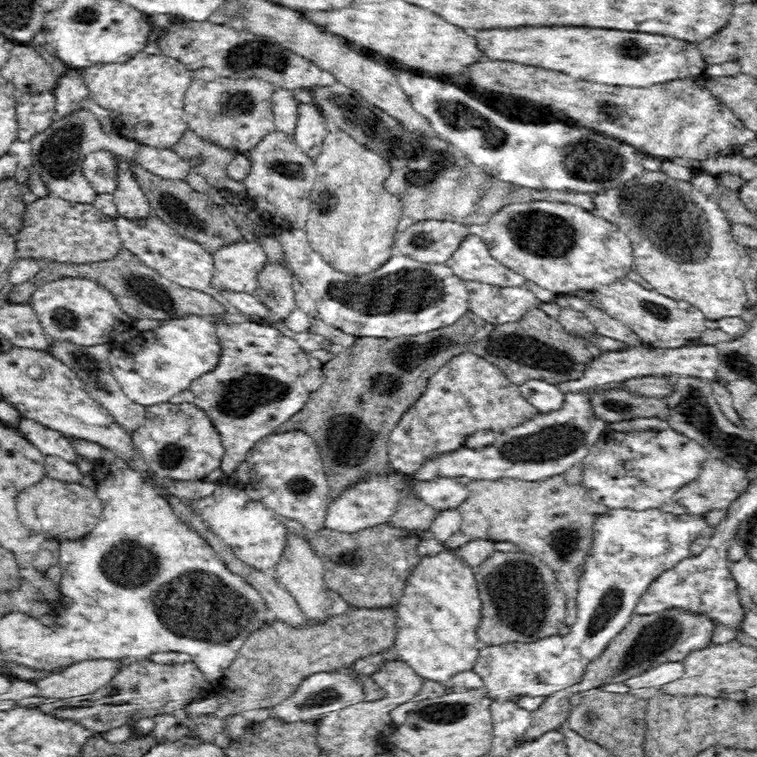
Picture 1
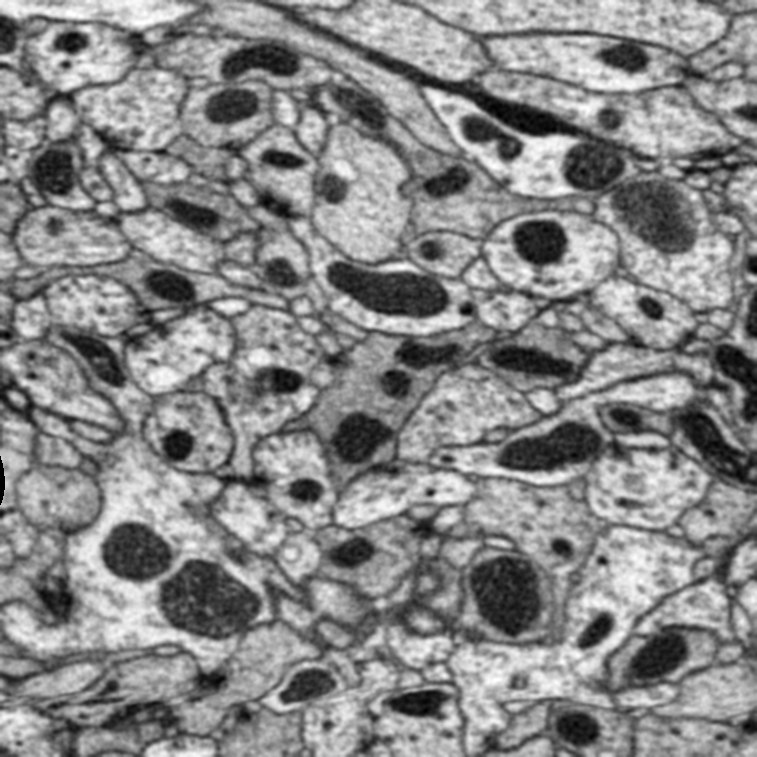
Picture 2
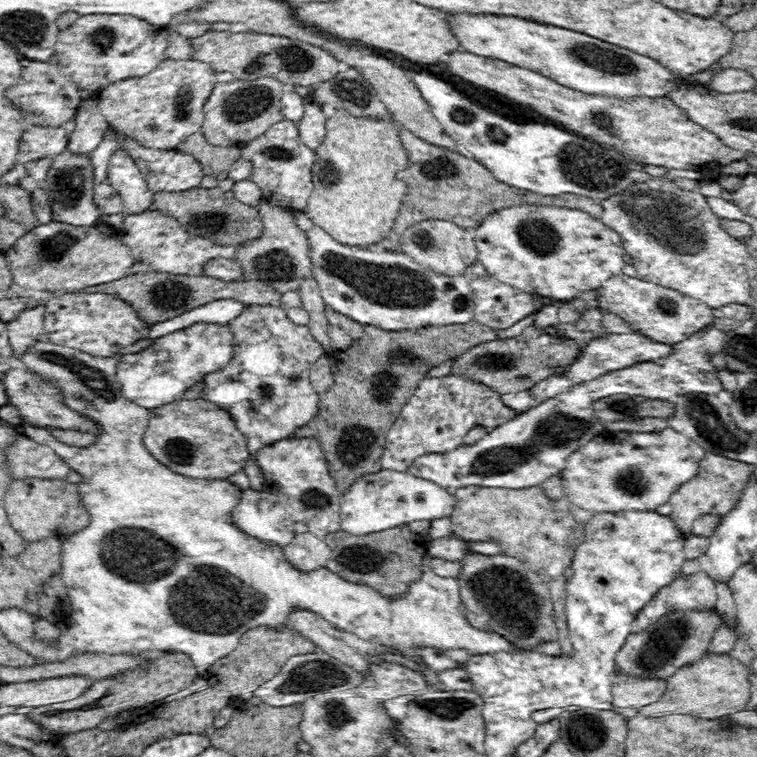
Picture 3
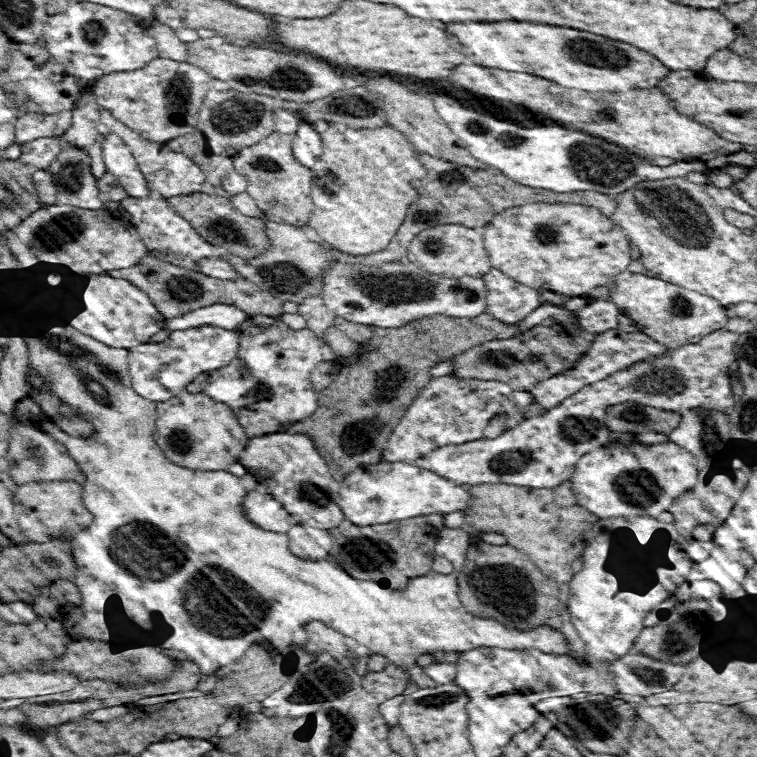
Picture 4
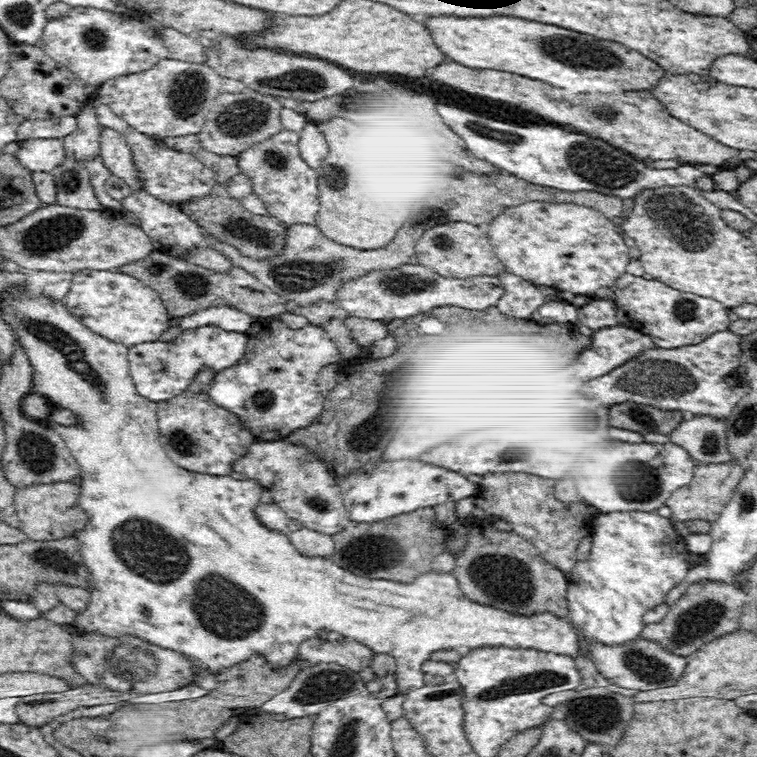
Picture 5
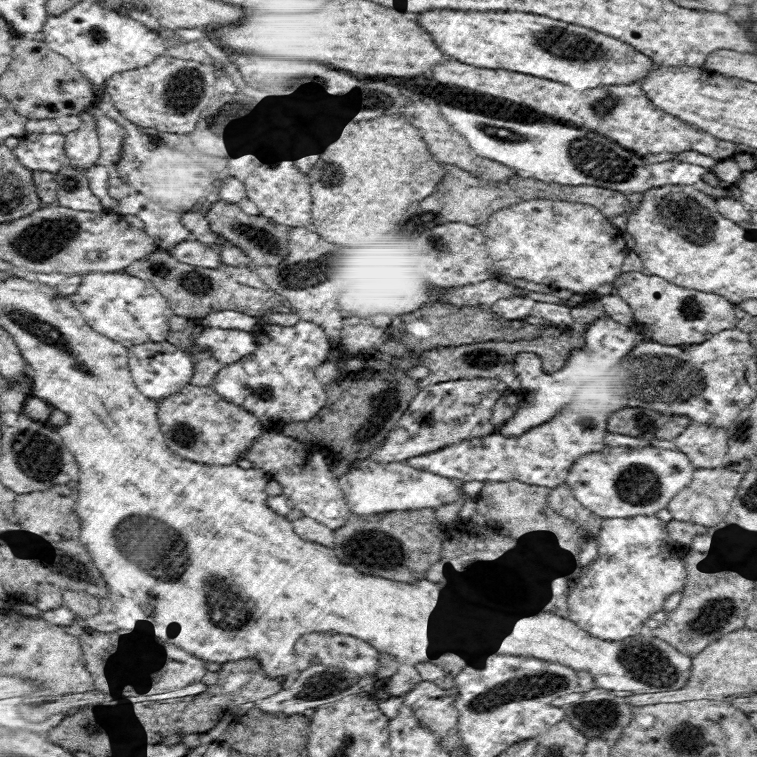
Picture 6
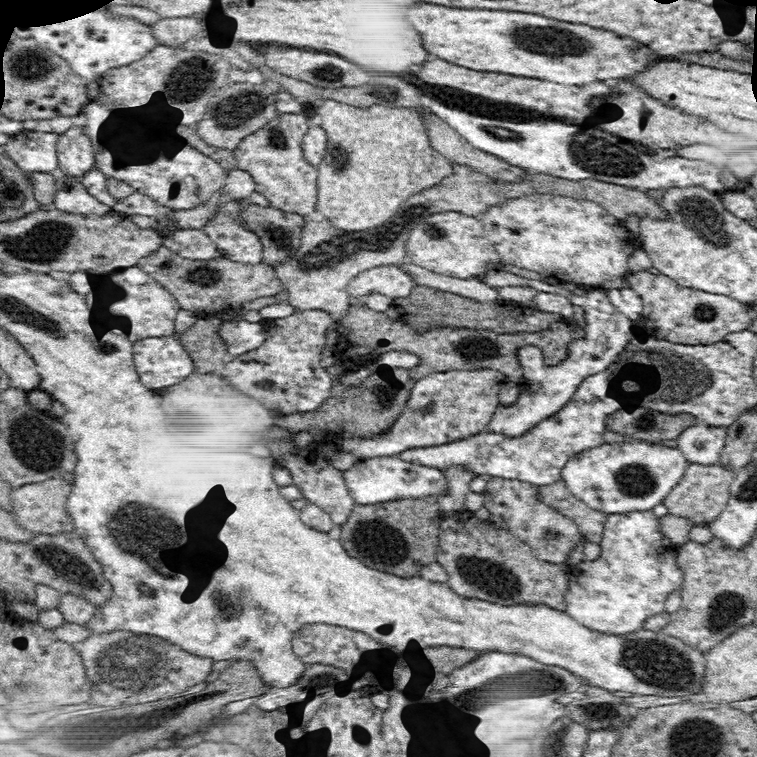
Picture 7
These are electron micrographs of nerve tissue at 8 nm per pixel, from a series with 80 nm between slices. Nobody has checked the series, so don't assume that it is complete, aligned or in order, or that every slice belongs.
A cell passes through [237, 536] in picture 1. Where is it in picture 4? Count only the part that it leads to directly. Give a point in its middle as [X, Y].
[267, 511]

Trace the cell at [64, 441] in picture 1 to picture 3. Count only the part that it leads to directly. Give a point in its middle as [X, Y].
[159, 571]

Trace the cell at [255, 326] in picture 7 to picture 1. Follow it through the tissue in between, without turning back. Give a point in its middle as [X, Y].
[151, 371]

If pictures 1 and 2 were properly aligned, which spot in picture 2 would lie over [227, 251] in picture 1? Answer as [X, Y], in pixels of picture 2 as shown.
[232, 236]

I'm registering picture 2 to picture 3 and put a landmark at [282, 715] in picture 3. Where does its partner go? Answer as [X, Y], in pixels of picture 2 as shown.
[283, 724]

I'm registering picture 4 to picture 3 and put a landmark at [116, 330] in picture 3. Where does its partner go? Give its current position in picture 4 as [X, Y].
[127, 321]

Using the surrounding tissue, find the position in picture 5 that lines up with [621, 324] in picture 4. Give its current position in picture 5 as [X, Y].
[622, 324]

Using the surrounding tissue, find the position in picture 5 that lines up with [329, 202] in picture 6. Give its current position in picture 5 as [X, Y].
[336, 200]

